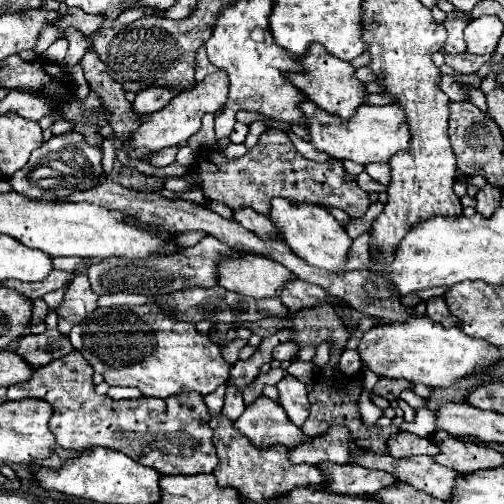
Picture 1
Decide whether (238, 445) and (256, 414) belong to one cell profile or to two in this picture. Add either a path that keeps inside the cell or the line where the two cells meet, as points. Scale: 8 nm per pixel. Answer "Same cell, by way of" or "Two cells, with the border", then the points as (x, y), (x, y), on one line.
Two cells, with the border (233, 423), (234, 428), (246, 436), (256, 448), (266, 449), (282, 445), (289, 449)

